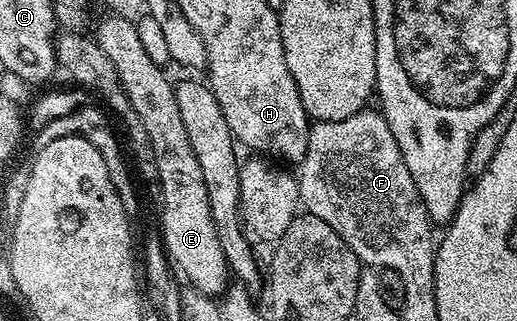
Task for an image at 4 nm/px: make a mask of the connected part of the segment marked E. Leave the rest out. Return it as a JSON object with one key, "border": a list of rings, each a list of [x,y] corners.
{"border":[[[106,16],[98,24],[98,33],[96,33],[96,39],[100,50],[104,50],[104,54],[108,54],[108,58],[112,62],[112,66],[116,70],[118,75],[118,83],[120,85],[121,95],[126,95],[126,100],[130,103],[130,108],[135,112],[137,123],[144,126],[144,130],[148,134],[148,142],[152,142],[152,150],[154,151],[154,161],[156,162],[156,170],[158,171],[158,179],[156,181],[157,187],[162,187],[162,216],[160,215],[160,233],[161,240],[165,247],[165,253],[167,257],[183,272],[184,275],[190,279],[189,283],[197,290],[197,292],[203,292],[206,296],[217,297],[219,294],[225,293],[228,287],[228,269],[226,266],[226,259],[224,258],[224,250],[220,246],[220,238],[216,234],[216,226],[212,222],[212,214],[210,213],[210,207],[208,206],[208,190],[204,186],[204,177],[200,170],[200,162],[196,162],[196,153],[192,151],[192,146],[188,142],[188,134],[184,131],[184,121],[180,118],[180,110],[176,107],[176,94],[174,93],[174,84],[172,80],[169,80],[165,76],[163,65],[152,62],[152,58],[148,58],[148,54],[144,54],[144,46],[140,42],[140,34],[138,33],[138,25],[132,19],[125,20],[122,16]]]}

